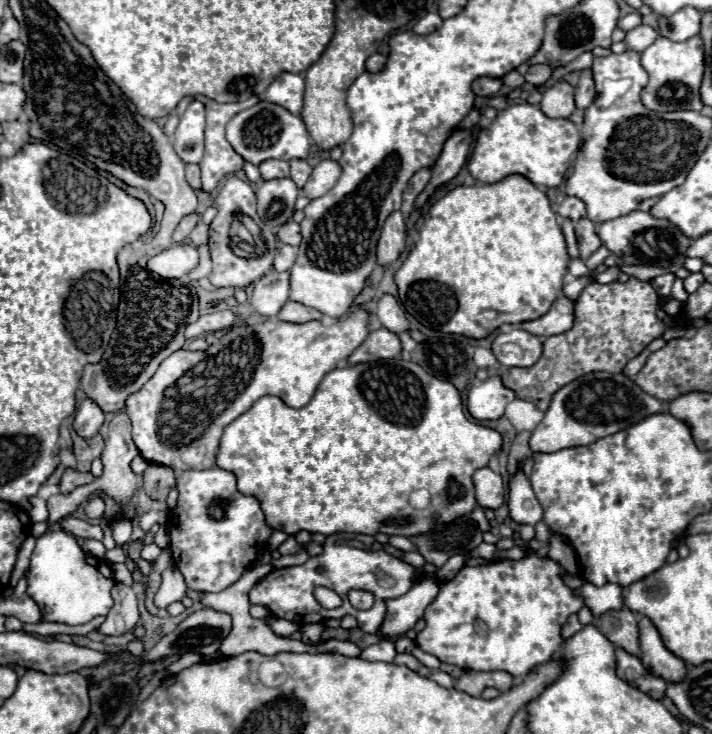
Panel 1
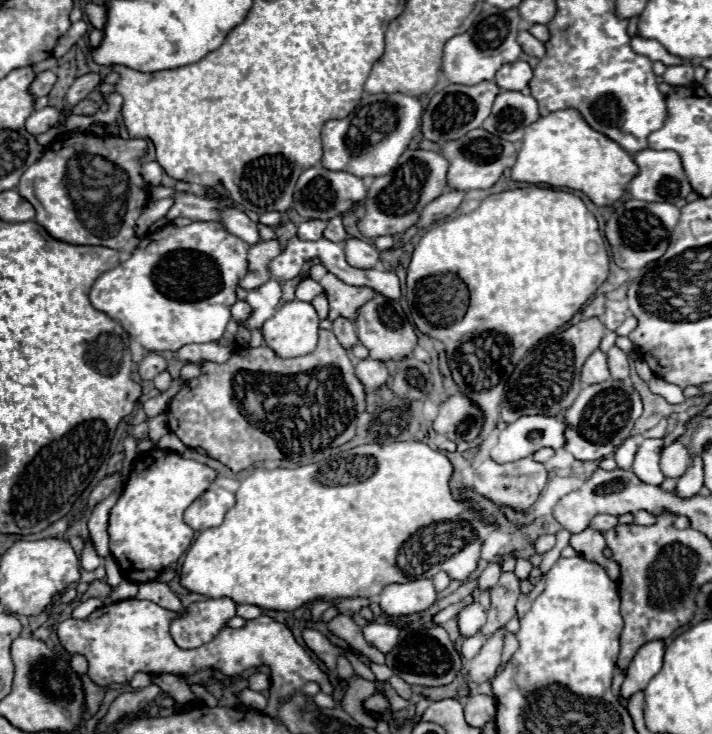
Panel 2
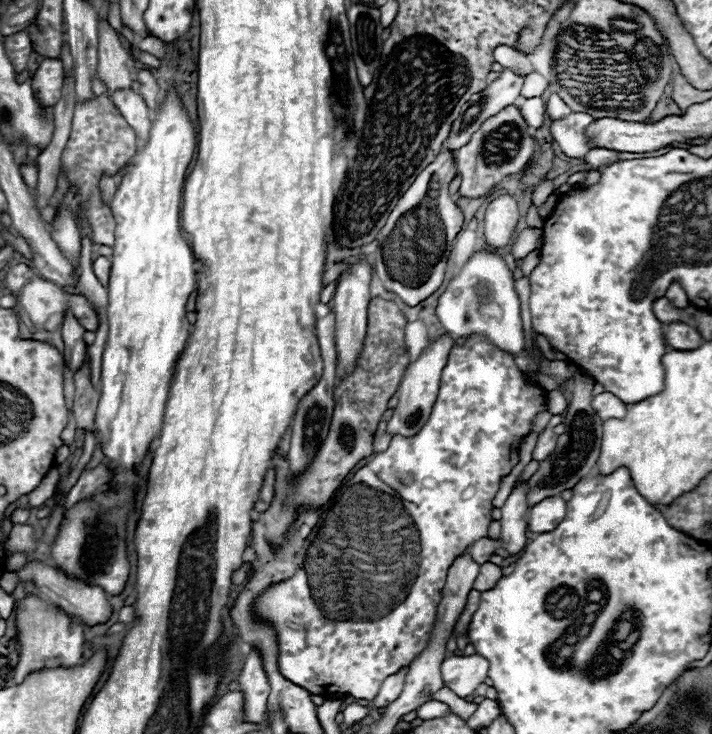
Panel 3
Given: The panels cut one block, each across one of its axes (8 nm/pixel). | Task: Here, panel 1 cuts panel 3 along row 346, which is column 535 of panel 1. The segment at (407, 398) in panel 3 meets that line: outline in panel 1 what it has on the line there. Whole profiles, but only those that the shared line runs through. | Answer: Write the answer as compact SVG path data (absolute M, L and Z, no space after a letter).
M592 372L566 384L552 396L542 422L530 436L530 448L534 452L558 452L564 448L586 446L658 412L662 412L662 402L646 394L628 376Z

